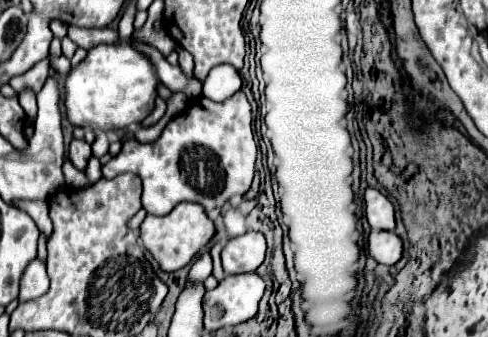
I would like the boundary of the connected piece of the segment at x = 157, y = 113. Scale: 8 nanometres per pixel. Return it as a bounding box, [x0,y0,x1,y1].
[143,97,167,127]

